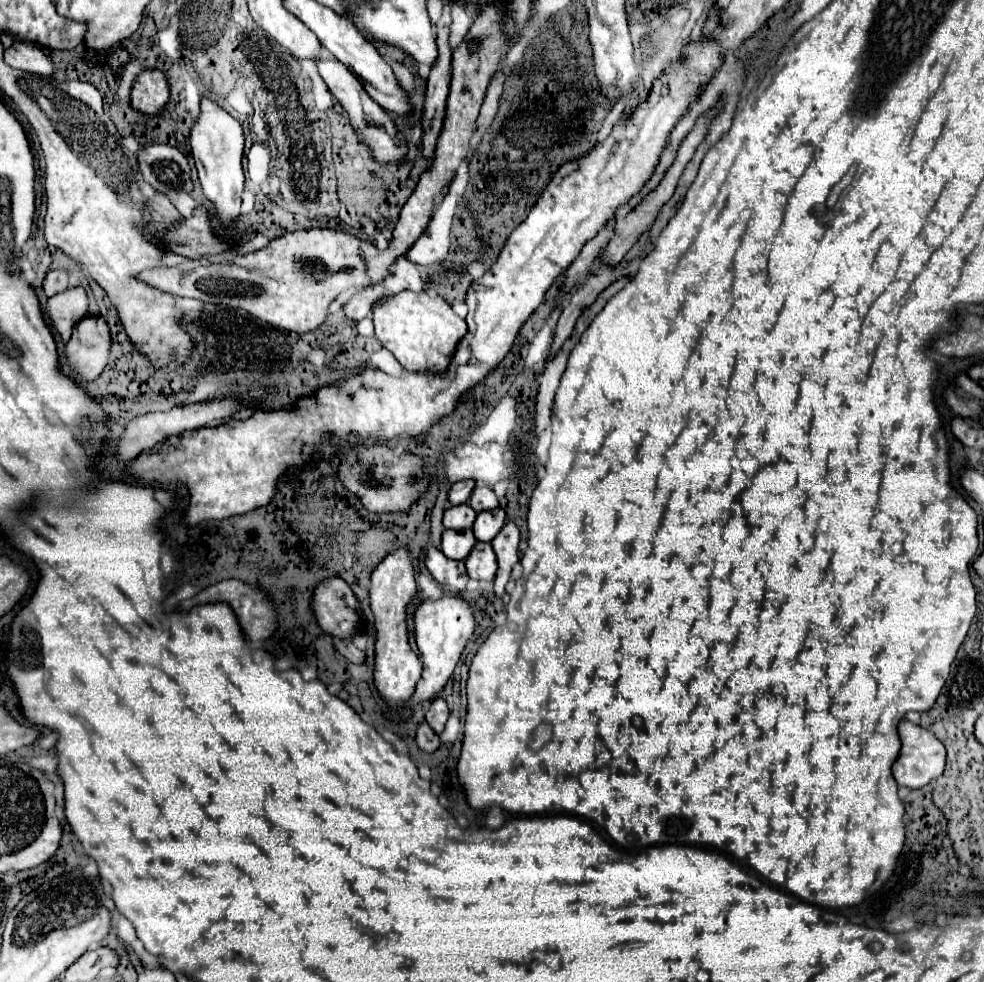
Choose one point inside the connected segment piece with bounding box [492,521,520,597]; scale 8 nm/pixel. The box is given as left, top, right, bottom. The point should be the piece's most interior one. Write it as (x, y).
(505, 544)

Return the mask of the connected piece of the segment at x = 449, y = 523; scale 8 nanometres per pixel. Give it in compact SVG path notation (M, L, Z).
M454 505L454 507L448 507L444 511L444 527L446 529L454 529L454 531L462 531L462 529L468 529L472 527L474 523L474 517L476 517L476 511L470 507L470 505Z

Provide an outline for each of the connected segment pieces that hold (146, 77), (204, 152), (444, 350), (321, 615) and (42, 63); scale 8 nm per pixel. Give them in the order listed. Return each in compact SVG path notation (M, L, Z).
M140 69L130 87L130 107L138 113L162 115L170 101L170 83L158 69Z
M202 97L200 115L190 129L190 147L198 177L208 201L212 201L222 217L222 227L228 227L240 213L244 171L242 171L242 153L244 153L244 129L242 125L228 115L216 101Z
M400 291L392 297L382 297L372 309L376 337L406 371L442 373L458 345L466 335L466 321L460 319L442 297L430 297L426 291Z
M326 577L312 593L312 611L322 631L346 639L360 625L358 601L340 577Z
M14 41L14 45L4 51L4 57L14 69L22 69L42 77L52 77L56 73L54 61L40 47L26 41Z

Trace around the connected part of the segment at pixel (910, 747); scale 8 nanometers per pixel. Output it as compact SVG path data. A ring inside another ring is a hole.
M906 719L900 721L898 733L900 733L902 749L900 749L898 759L892 765L892 775L894 775L896 783L910 787L910 789L920 789L920 787L928 785L932 779L938 779L944 773L944 765L946 765L946 749L942 745L942 741L938 741L932 731L928 731L920 725L914 725Z

